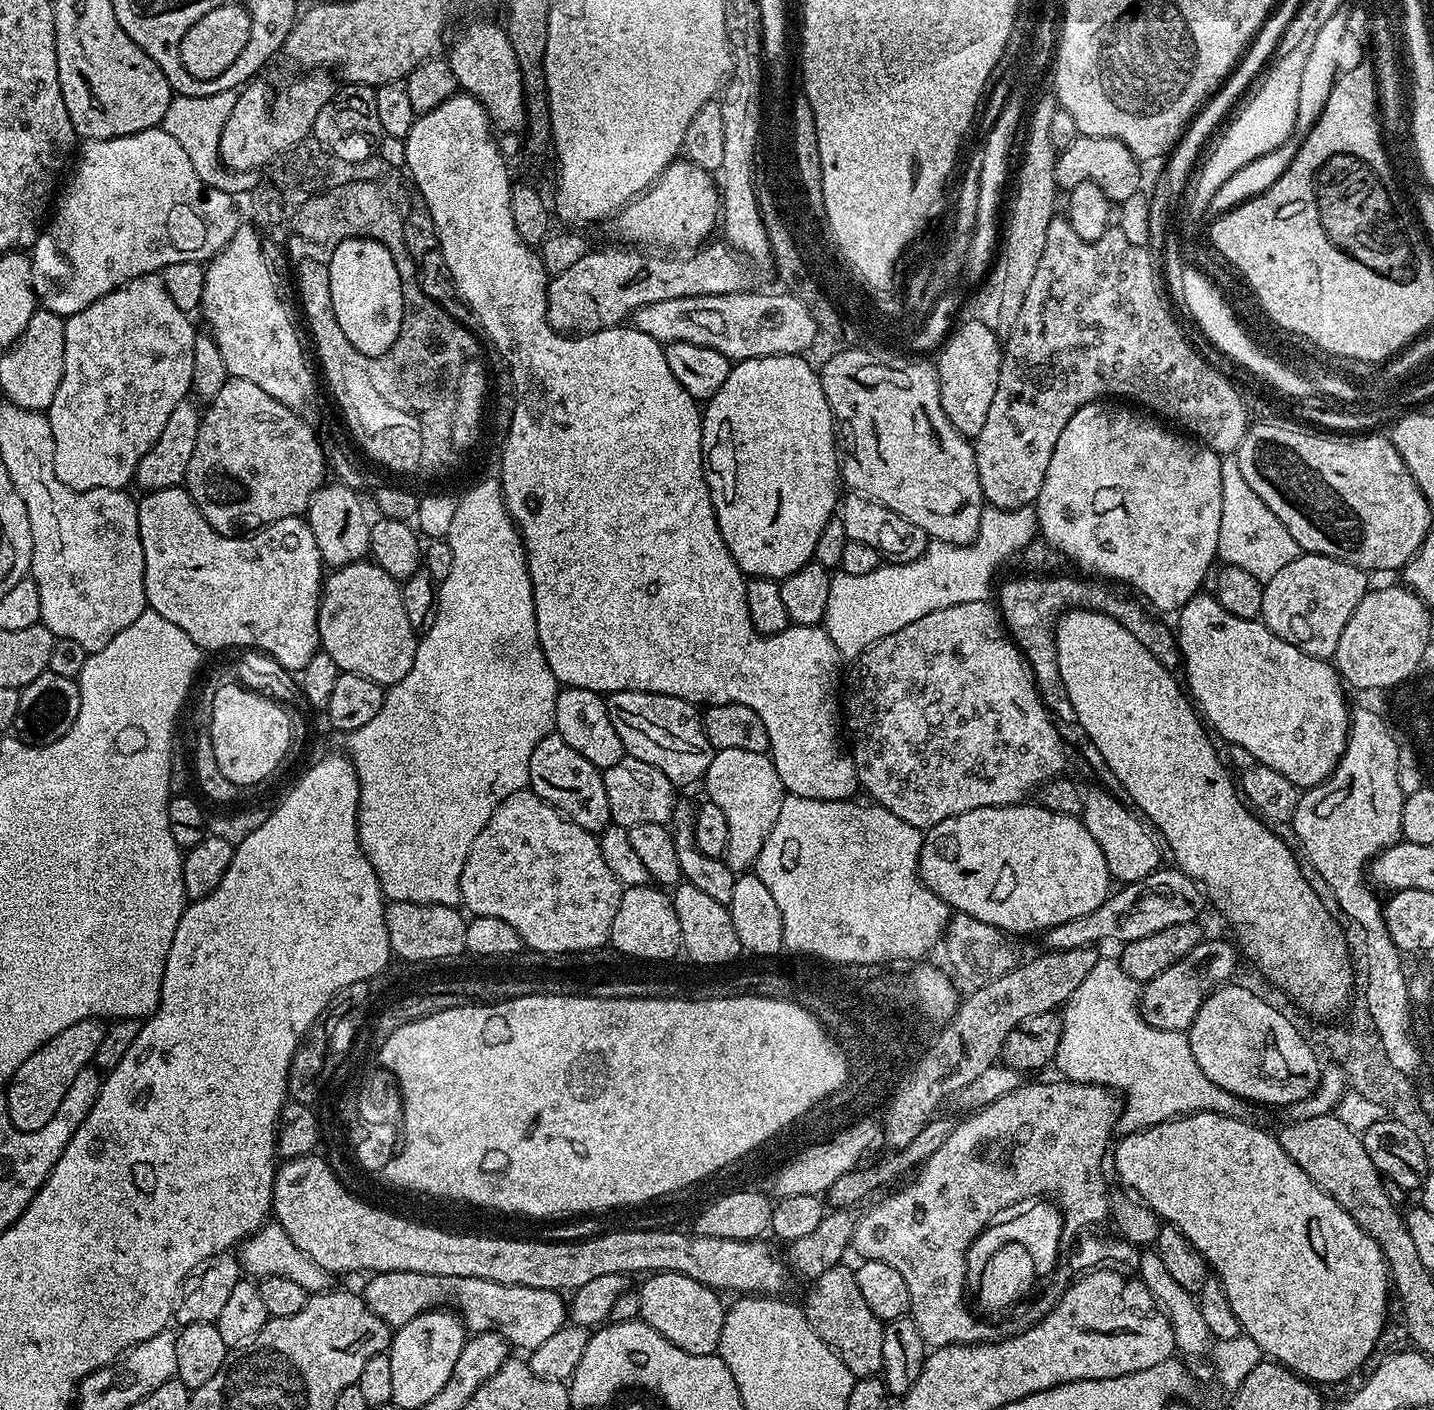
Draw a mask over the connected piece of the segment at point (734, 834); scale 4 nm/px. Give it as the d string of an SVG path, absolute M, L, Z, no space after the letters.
M719 750L713 755L702 784L708 787L707 799L714 801L718 810L726 814L728 841L722 857L724 863L737 874L747 873L755 865L758 854L762 854L762 846L766 846L770 830L774 830L774 822L778 822L778 810L782 810L786 795L771 755L754 750Z

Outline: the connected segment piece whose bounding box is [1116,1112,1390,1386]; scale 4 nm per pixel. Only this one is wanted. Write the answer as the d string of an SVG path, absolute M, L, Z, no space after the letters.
M1190 1112L1187 1116L1177 1116L1175 1120L1167 1120L1158 1126L1145 1128L1143 1132L1129 1132L1123 1137L1124 1141L1116 1148L1116 1172L1120 1180L1125 1184L1125 1189L1131 1190L1143 1203L1147 1204L1165 1225L1178 1229L1183 1236L1202 1254L1202 1258L1208 1263L1209 1269L1214 1270L1215 1275L1225 1290L1229 1299L1232 1313L1238 1318L1243 1335L1249 1336L1260 1348L1265 1357L1271 1358L1275 1363L1283 1364L1297 1376L1303 1376L1313 1385L1336 1384L1347 1381L1348 1377L1357 1375L1363 1369L1364 1363L1377 1351L1380 1337L1385 1335L1384 1319L1388 1316L1388 1292L1390 1296L1390 1277L1388 1264L1384 1260L1382 1250L1374 1238L1370 1238L1282 1150L1279 1139L1260 1128L1255 1128L1255 1123L1223 1116L1217 1112Z

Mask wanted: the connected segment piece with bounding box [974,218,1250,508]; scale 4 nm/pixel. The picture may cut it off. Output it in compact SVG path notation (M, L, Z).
M1057 218L1050 222L1050 230L1046 230L1046 250L1042 250L1042 259L1038 261L1038 270L1034 270L1034 279L1030 282L1030 290L1026 290L1026 298L1022 298L1022 310L1018 314L1018 322L1014 322L1012 331L1008 333L1002 344L998 390L994 390L994 402L990 402L990 410L986 413L986 423L982 426L979 434L974 437L976 461L978 462L978 482L982 482L982 494L991 507L1027 508L1035 505L1042 482L1046 478L1046 466L1050 466L1050 454L1054 454L1054 446L1058 442L1058 437L1062 435L1062 429L1065 428L1066 422L1070 422L1070 418L1074 418L1074 414L1078 414L1078 410L1082 406L1095 404L1105 398L1116 398L1112 396L1121 396L1124 399L1121 401L1131 402L1133 405L1141 404L1141 406L1136 406L1165 421L1173 420L1173 422L1168 422L1175 425L1177 429L1183 430L1189 437L1195 438L1211 452L1232 454L1242 442L1242 438L1250 427L1250 419L1243 408L1239 390L1219 367L1216 369L1214 365L1207 364L1188 345L1183 330L1176 325L1176 320L1172 317L1173 305L1170 303L1170 296L1166 291L1165 277L1159 267L1156 269L1151 254L1153 255L1145 246L1134 246L1119 230L1109 230L1101 240L1083 240L1074 232L1074 226L1070 226L1070 222L1066 218Z

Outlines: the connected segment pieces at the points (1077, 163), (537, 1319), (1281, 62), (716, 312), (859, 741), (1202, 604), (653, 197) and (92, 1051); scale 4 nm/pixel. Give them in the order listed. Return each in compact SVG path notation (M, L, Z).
M1079 135L1056 157L1056 182L1064 190L1071 190L1078 186L1078 182L1094 182L1104 191L1108 200L1119 202L1130 198L1130 194L1141 187L1140 168L1141 161L1136 159L1136 155L1122 141Z
M378 1272L371 1277L372 1280L362 1289L362 1297L368 1308L389 1325L392 1330L406 1326L418 1314L439 1309L442 1305L451 1306L464 1322L469 1333L496 1332L507 1340L513 1349L525 1348L531 1350L542 1346L546 1338L558 1334L570 1316L570 1308L559 1291L534 1286L518 1286L517 1284L499 1284L488 1282L486 1278L466 1278L465 1276L435 1276L421 1272Z
M1310 26L1293 42L1292 49L1285 56L1277 55L1271 61L1270 67L1263 73L1265 76L1260 89L1256 93L1253 91L1243 101L1244 109L1240 113L1237 111L1227 121L1228 129L1226 129L1226 124L1223 131L1219 133L1220 141L1216 145L1215 143L1211 145L1212 153L1209 154L1208 161L1204 165L1203 163L1199 165L1192 184L1194 194L1187 201L1188 212L1194 219L1205 219L1210 206L1210 198L1214 198L1219 188L1235 172L1242 170L1242 166L1254 162L1254 158L1262 158L1270 154L1270 150L1278 150L1278 146L1282 146L1282 142L1286 142L1286 138L1292 136L1298 114L1298 89L1302 83L1302 70L1306 67L1306 58L1310 58L1310 50L1314 47L1315 37L1316 28Z
M752 291L650 302L650 306L642 306L634 314L634 327L642 334L650 334L662 346L674 342L710 346L710 350L718 350L729 362L807 353L818 329L803 301L783 291Z
M988 600L962 602L958 606L934 610L934 614L922 614L918 622L910 622L910 626L902 626L902 630L894 630L894 634L870 645L863 654L851 661L852 669L849 672L847 669L846 672L846 683L842 688L842 720L846 725L846 736L850 741L859 787L863 791L865 788L872 795L869 797L890 810L890 814L898 814L902 822L910 822L910 826L921 830L933 828L946 818L966 814L966 810L1019 804L1031 788L1032 791L1039 789L1041 784L1047 784L1063 773L1060 772L1064 768L1064 744L1060 741L1059 732L1061 729L1036 689L1036 679L1032 677L1028 659L1020 653L1020 648L1008 635L999 611L990 605Z
M1197 594L1193 596L1190 602L1186 602L1184 607L1179 609L1180 628L1178 627L1178 639L1180 641L1180 654L1182 657L1182 672L1188 675L1188 684L1186 680L1186 688L1190 693L1191 699L1194 701L1195 707L1202 713L1203 719L1214 729L1215 735L1226 740L1229 745L1237 744L1245 750L1250 750L1250 754L1256 759L1256 763L1270 766L1270 770L1278 770L1278 774L1286 774L1286 778L1290 778L1290 782L1294 782L1297 788L1307 790L1314 787L1328 777L1338 766L1338 762L1342 758L1342 754L1346 750L1346 742L1348 741L1348 722L1350 719L1350 704L1344 701L1345 685L1342 683L1342 677L1335 667L1327 660L1319 660L1310 654L1306 654L1302 650L1298 650L1294 646L1290 646L1290 642L1286 642L1282 638L1278 638L1265 624L1259 619L1247 620L1246 618L1238 618L1234 614L1230 614L1230 610L1226 610L1217 602L1215 595Z
M677 158L668 169L651 184L642 195L625 204L614 217L617 241L628 246L656 246L661 244L664 250L695 250L709 239L712 227L717 227L718 217L722 212L722 197L713 173L702 170L702 166L693 164L687 158Z
M100 1018L74 1022L74 1026L66 1026L62 1034L54 1034L50 1042L34 1050L34 1054L30 1054L30 1058L18 1066L6 1085L6 1095L10 1122L19 1132L42 1130L42 1126L54 1118L62 1098L66 1098L66 1090L70 1090L70 1082L74 1082L80 1071L95 1061L105 1031L105 1021Z

